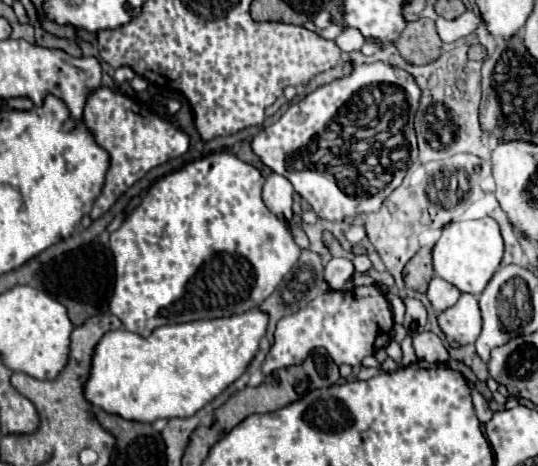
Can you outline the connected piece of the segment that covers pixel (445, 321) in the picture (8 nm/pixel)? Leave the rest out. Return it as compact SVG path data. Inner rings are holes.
M461 294L459 302L437 316L443 334L459 344L473 344L481 334L481 312L475 296Z

